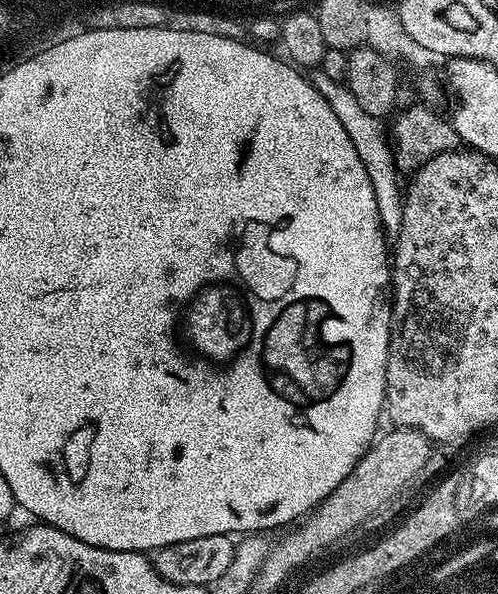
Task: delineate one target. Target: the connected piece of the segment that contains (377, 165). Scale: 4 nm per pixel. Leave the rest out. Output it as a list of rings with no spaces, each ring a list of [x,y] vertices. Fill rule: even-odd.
[[[319,68],[310,75],[313,88],[325,96],[329,108],[341,120],[341,124],[348,134],[349,140],[353,140],[353,148],[357,148],[357,156],[361,156],[361,164],[365,164],[365,172],[369,172],[369,184],[373,184],[373,196],[377,196],[377,212],[381,216],[383,233],[394,236],[401,232],[401,220],[403,219],[403,194],[401,193],[401,172],[395,166],[395,152],[392,139],[389,137],[388,127],[380,119],[369,116],[357,100],[353,100],[353,92],[346,84],[325,76],[323,69]]]

